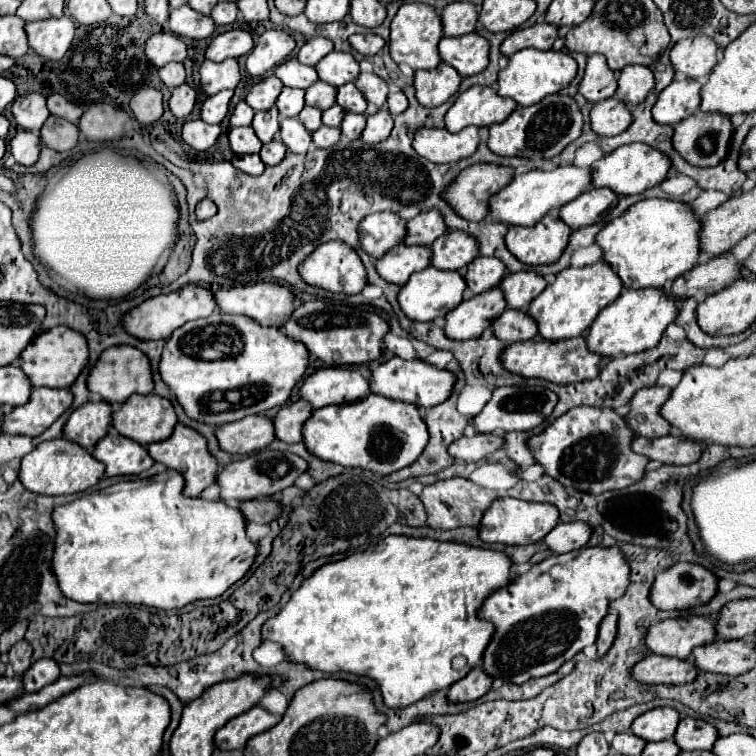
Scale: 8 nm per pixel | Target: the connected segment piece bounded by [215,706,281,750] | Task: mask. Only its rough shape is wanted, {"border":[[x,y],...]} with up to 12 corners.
{"border":[[253,706],[215,734],[215,748],[241,750],[281,716]]}

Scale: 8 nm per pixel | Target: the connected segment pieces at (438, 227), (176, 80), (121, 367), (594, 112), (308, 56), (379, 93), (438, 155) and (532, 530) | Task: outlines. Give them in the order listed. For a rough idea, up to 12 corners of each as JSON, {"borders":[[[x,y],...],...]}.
{"borders":[[[427,210],[407,222],[403,244],[431,246],[445,234],[439,210]],[[171,62],[159,70],[165,86],[173,90],[185,82],[181,62]],[[133,346],[103,350],[87,376],[91,394],[123,404],[151,394],[149,360]],[[615,96],[591,108],[591,130],[601,138],[621,134],[633,122]],[[311,38],[299,50],[297,60],[315,66],[333,50],[333,42]],[[359,74],[355,86],[367,102],[383,106],[387,84],[377,74]],[[477,126],[457,134],[421,128],[413,148],[435,164],[469,158],[477,150]],[[515,498],[495,500],[479,538],[525,546],[559,522],[555,506]]]}

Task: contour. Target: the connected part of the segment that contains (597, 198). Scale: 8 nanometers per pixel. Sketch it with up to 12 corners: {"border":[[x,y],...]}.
{"border":[[589,188],[559,210],[571,228],[601,222],[617,204],[609,188]]}

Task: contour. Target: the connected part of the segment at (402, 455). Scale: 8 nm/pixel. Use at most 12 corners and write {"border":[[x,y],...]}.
{"border":[[369,394],[315,410],[309,454],[393,474],[429,442],[417,406]]}

